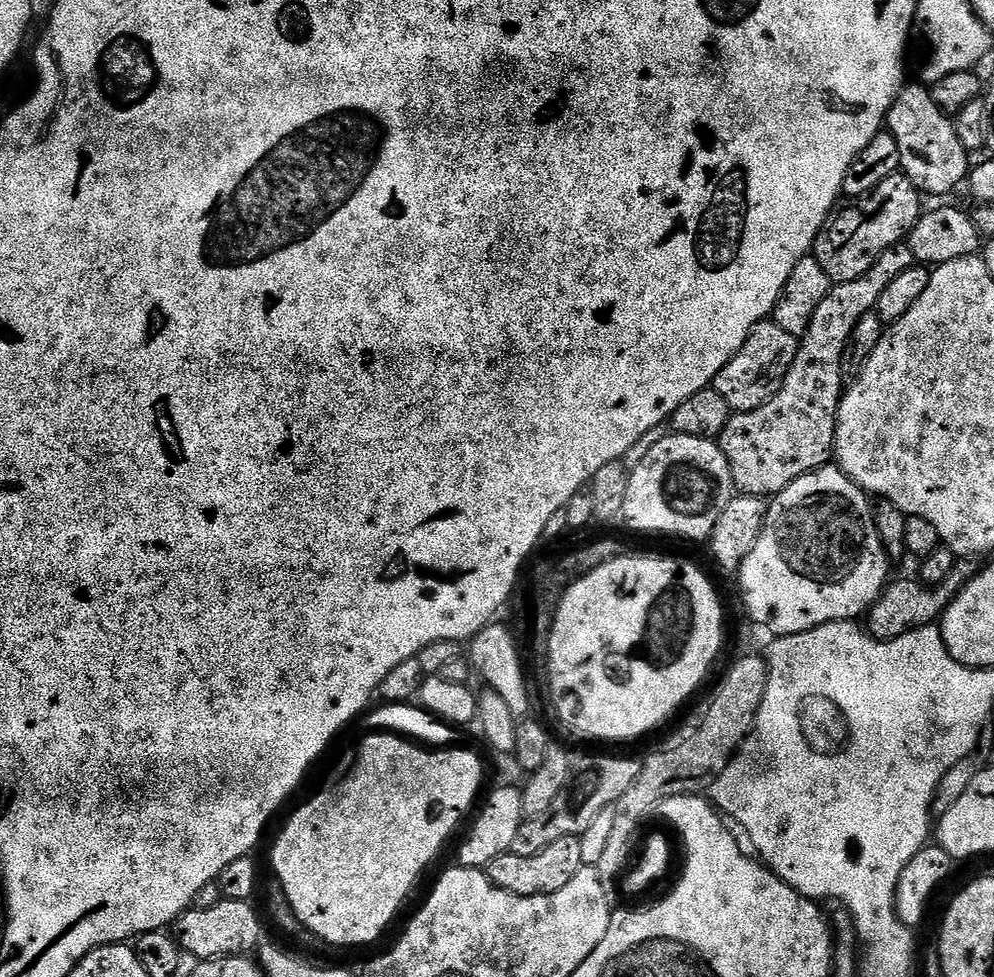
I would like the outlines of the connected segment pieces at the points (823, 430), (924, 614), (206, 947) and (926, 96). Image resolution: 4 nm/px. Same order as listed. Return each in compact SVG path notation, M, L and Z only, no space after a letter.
M901 242L882 253L862 278L854 278L854 282L833 284L826 298L822 298L814 319L810 321L806 334L800 340L800 348L786 374L783 388L778 390L774 398L770 398L770 402L758 406L758 410L737 412L728 419L718 443L722 454L726 454L732 483L739 495L765 498L777 496L779 492L786 490L786 486L790 486L790 482L802 478L816 468L825 467L833 459L836 446L836 415L840 409L841 395L846 388L846 382L840 373L842 350L846 350L851 341L854 326L858 326L858 318L875 309L878 298L882 298L882 290L886 290L886 286L890 286L890 282L894 282L894 278L898 278L902 270L915 267L917 263L914 253L910 251L907 242Z
M957 559L956 564L950 570L950 574L946 574L944 581L935 586L921 584L919 579L916 578L912 578L912 580L893 579L885 587L883 594L877 598L871 612L867 613L867 631L876 640L893 640L907 632L935 625L943 617L944 609L952 605L953 598L976 575L977 565L972 564L975 563L971 559Z
M225 900L209 908L191 907L174 924L174 935L183 951L201 960L217 960L227 956L248 956L261 943L260 916L246 900Z
M905 83L890 106L886 128L892 133L894 142L898 142L900 172L908 176L912 185L925 197L944 196L967 181L970 154L962 142L958 142L953 117L941 110L923 83Z

